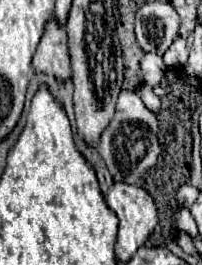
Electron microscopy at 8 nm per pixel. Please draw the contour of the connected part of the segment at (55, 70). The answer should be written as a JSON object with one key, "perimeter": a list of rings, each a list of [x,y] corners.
{"perimeter":[[[49,19],[43,31],[43,37],[33,55],[35,71],[49,73],[61,81],[71,75],[69,51],[67,51],[67,31],[55,19]]]}

